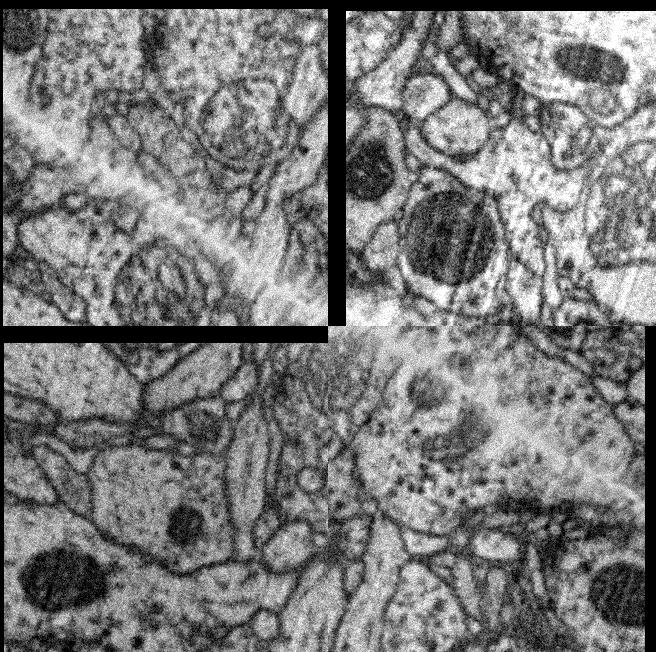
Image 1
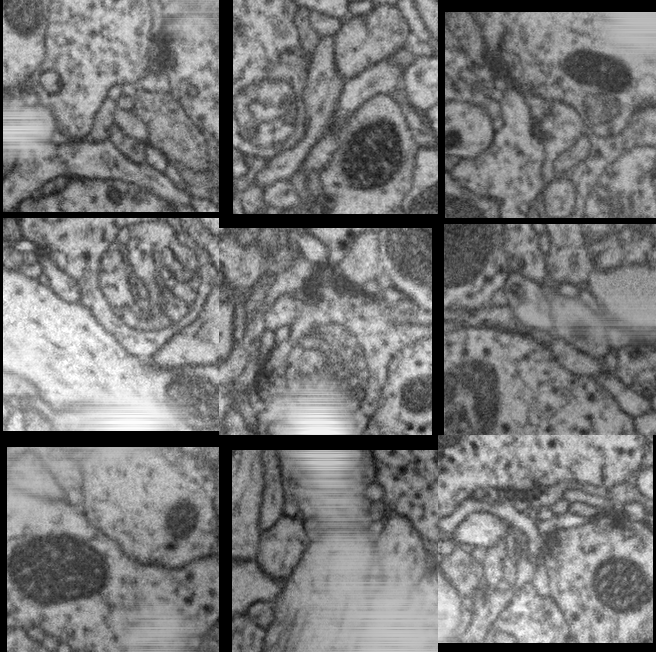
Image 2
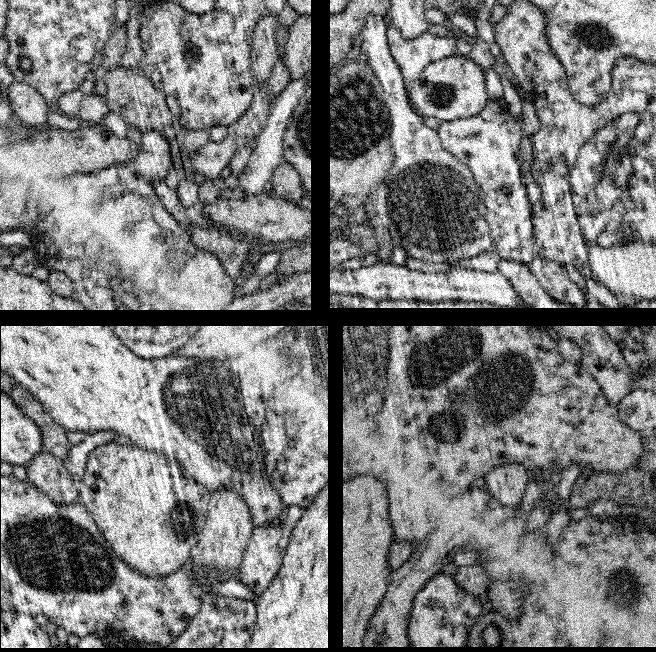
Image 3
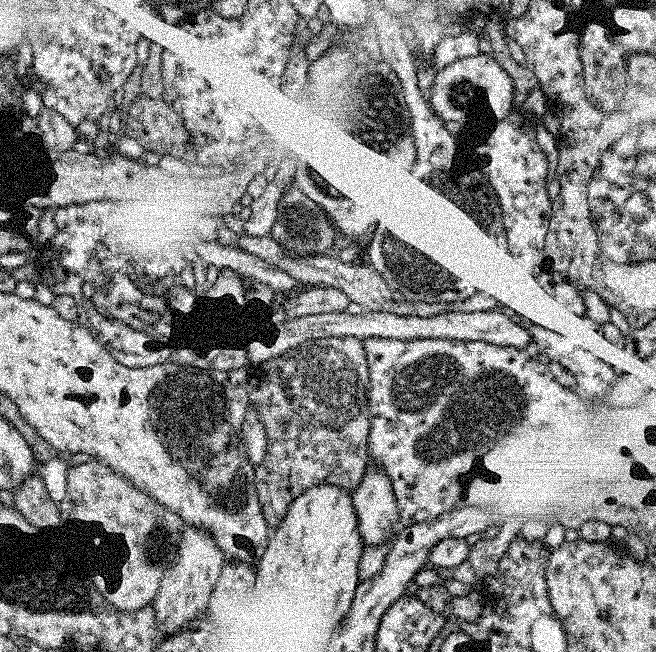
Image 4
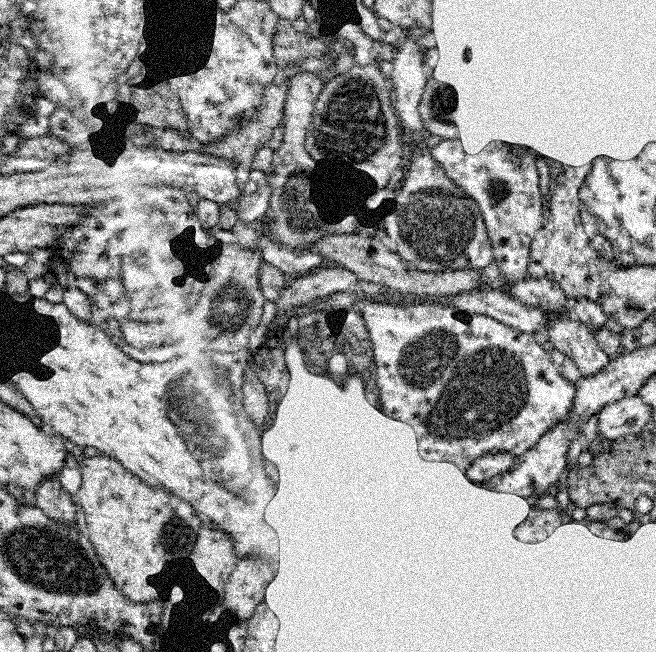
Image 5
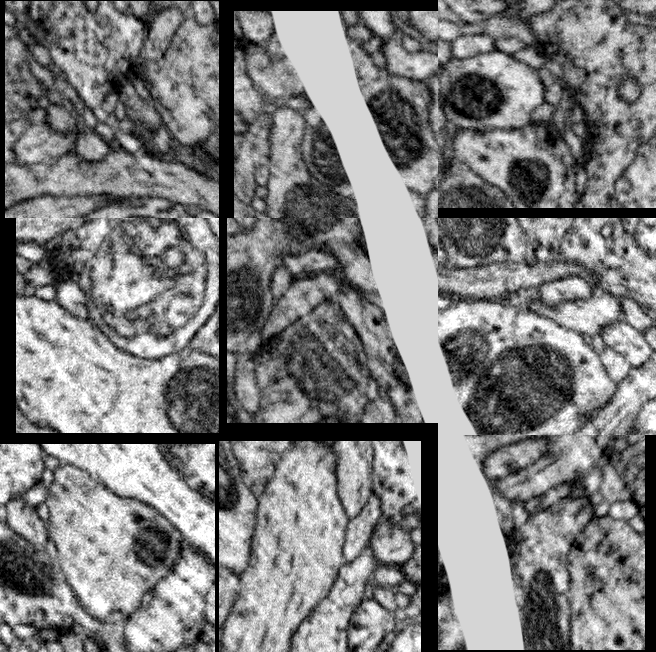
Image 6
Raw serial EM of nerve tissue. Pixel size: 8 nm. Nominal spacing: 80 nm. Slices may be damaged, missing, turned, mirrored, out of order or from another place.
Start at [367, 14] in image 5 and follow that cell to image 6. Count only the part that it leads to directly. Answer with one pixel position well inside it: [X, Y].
[375, 16]

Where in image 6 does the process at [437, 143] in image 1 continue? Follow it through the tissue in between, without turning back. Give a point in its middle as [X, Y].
[488, 92]

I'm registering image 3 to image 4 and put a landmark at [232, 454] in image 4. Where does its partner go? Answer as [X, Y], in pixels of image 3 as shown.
[251, 439]

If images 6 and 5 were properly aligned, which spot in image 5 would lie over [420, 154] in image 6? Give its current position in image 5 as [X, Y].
[380, 142]

